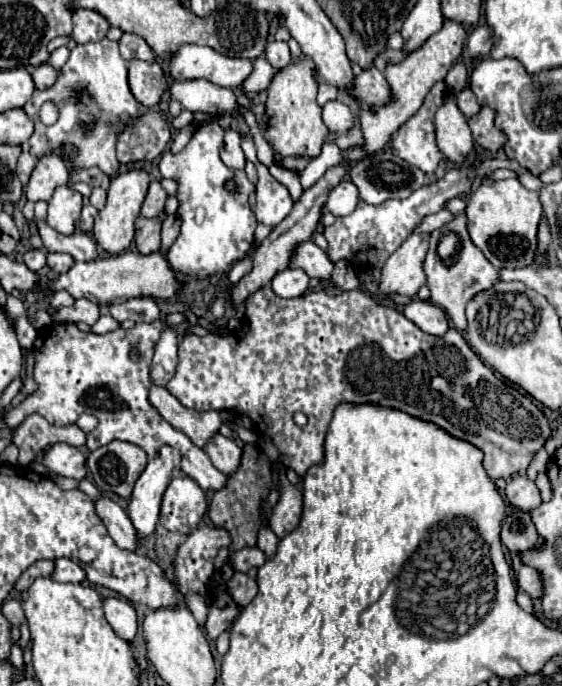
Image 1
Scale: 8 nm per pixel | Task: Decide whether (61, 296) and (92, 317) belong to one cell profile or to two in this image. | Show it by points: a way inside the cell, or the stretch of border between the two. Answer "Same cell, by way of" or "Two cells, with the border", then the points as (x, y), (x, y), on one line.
Two cells, with the border (52, 312), (59, 311), (60, 309), (62, 309), (62, 307), (73, 305), (75, 300)

